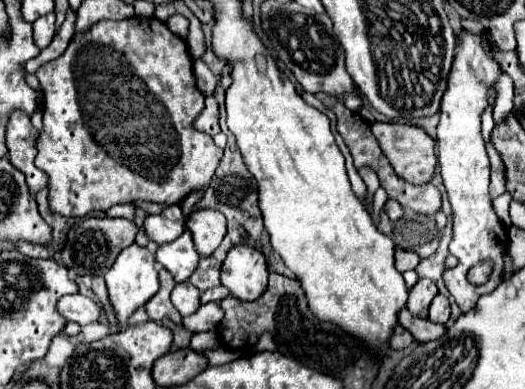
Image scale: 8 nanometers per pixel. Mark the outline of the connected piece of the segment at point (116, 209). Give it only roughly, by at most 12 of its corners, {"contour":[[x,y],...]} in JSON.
{"contour":[[118,204],[106,211],[106,217],[122,217],[133,221],[136,207]]}

